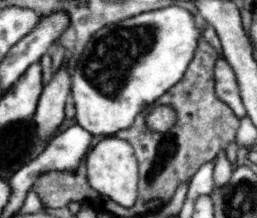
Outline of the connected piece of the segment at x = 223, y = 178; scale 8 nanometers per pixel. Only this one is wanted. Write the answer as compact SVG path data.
M218 152L214 162L214 184L224 186L230 180L230 174L232 174L232 166L226 152Z

